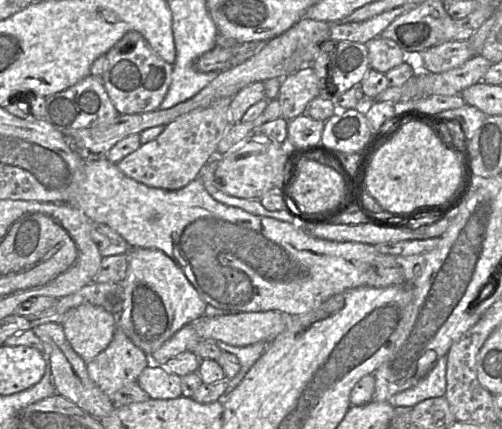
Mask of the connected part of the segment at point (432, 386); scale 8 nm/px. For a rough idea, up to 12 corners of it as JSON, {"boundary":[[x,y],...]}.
{"boundary":[[447,355],[416,385],[395,394],[394,407],[412,408],[446,393]]}

